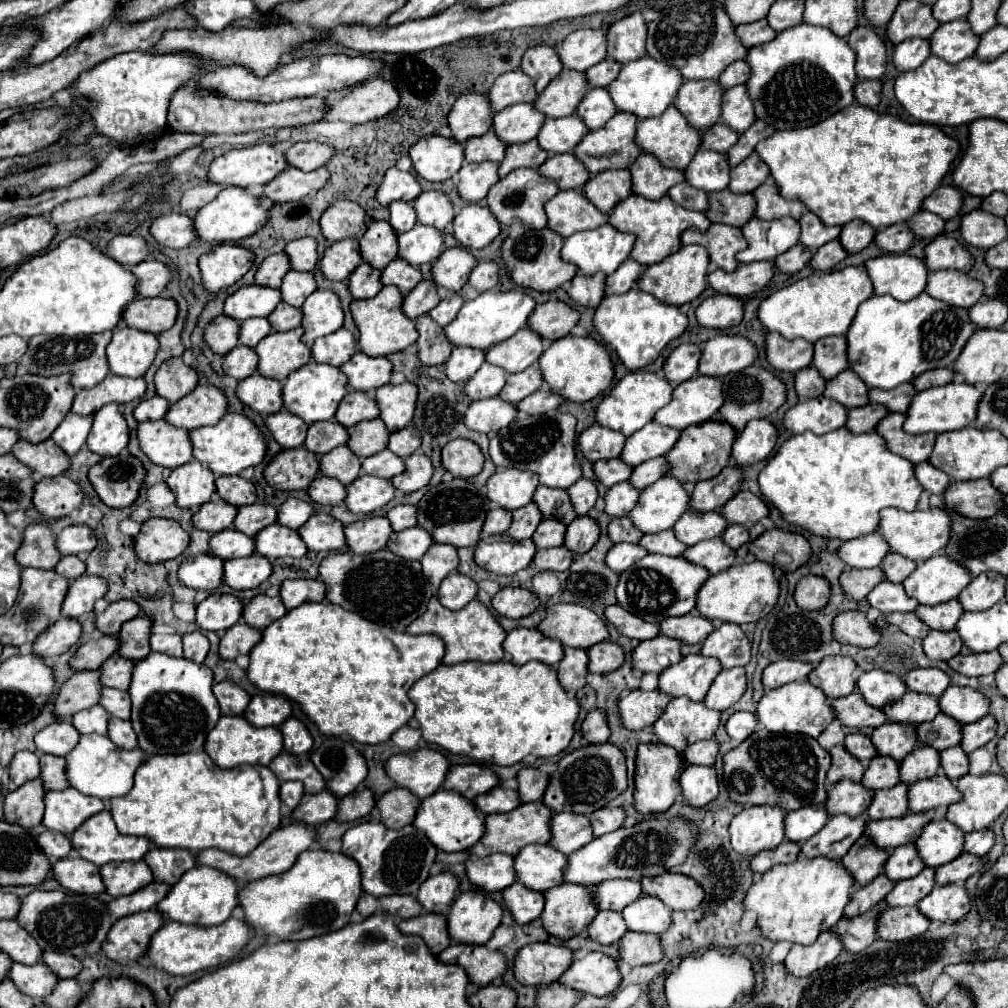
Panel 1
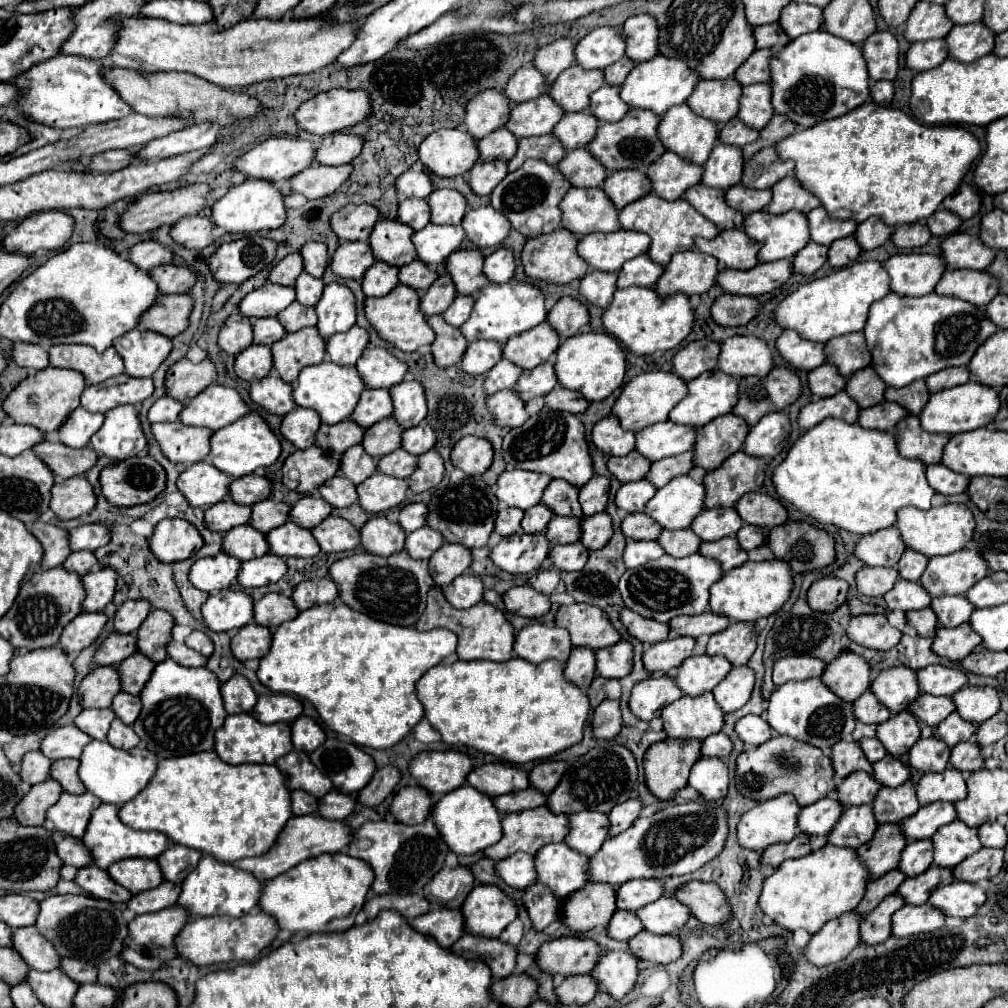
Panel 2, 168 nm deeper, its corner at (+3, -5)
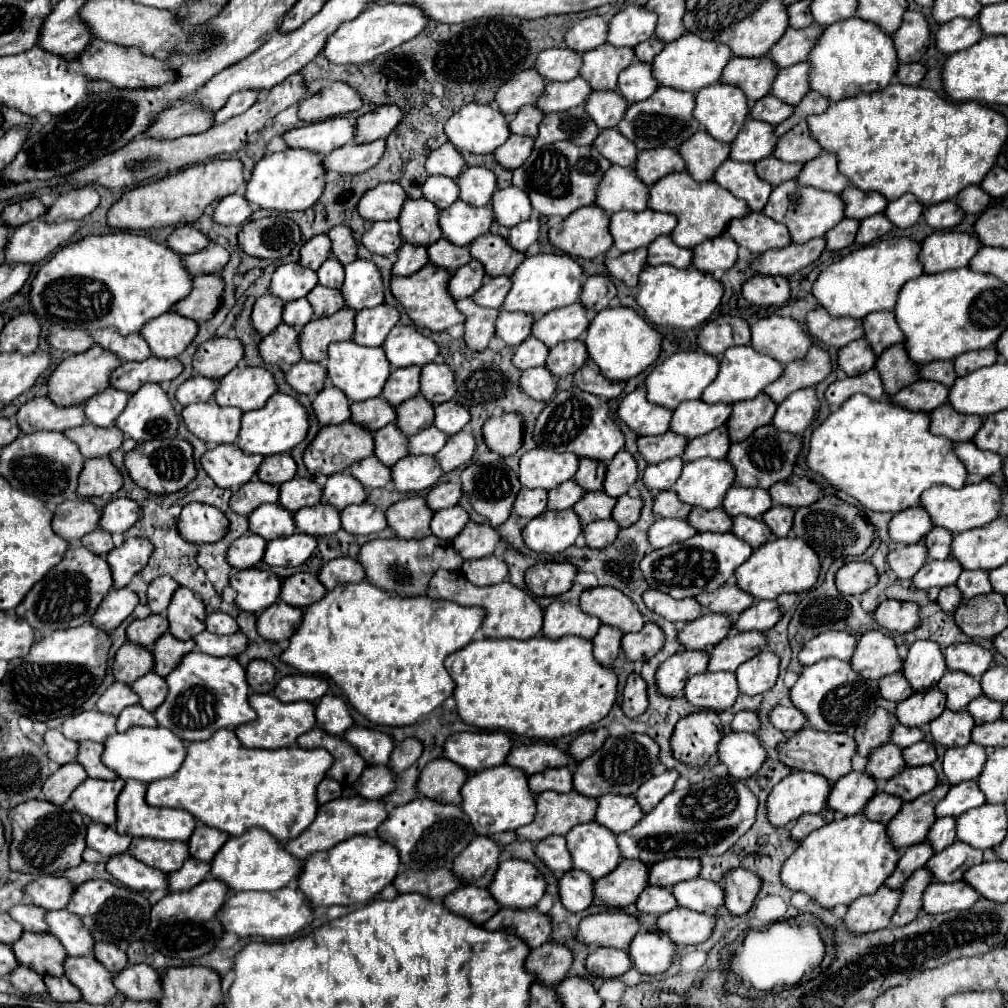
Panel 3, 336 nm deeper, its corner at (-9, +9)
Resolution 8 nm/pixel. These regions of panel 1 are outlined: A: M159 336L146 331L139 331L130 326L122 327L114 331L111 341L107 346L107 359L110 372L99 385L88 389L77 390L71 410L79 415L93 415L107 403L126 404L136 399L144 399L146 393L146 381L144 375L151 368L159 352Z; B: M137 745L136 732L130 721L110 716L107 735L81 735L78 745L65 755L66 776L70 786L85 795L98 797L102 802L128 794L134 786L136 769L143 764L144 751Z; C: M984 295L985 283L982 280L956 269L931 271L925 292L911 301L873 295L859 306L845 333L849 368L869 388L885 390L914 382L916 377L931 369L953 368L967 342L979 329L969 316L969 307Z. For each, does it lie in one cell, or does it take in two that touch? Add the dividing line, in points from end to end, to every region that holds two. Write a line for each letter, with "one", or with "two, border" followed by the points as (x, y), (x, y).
A: two, border (111, 374), (130, 377), (142, 376)
B: two, border (107, 735), (120, 748), (131, 749), (136, 745)
C: two, border (925, 292), (952, 305), (968, 308)

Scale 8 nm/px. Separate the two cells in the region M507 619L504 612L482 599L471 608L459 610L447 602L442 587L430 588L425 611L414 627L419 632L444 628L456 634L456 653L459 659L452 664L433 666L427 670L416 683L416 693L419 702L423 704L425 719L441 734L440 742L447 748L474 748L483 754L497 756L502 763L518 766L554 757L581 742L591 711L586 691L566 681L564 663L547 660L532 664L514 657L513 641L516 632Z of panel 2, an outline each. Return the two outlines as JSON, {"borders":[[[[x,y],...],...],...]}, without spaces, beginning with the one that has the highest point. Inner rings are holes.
{"borders":[[[[434,586],[429,589],[425,611],[414,627],[419,632],[428,632],[434,630],[434,628],[444,628],[444,630],[450,630],[453,634],[456,634],[458,639],[456,646],[458,660],[506,662],[506,660],[514,657],[513,641],[516,635],[511,626],[512,624],[507,619],[504,612],[482,599],[471,608],[459,610],[447,602],[445,595],[443,595],[442,587]]],[[[518,657],[506,662],[457,660],[427,670],[416,683],[416,693],[423,704],[425,719],[441,734],[440,742],[447,748],[474,748],[483,754],[497,756],[502,763],[516,766],[554,757],[581,742],[591,714],[586,691],[566,681],[564,663],[559,660],[547,660],[540,664],[532,664]]]]}

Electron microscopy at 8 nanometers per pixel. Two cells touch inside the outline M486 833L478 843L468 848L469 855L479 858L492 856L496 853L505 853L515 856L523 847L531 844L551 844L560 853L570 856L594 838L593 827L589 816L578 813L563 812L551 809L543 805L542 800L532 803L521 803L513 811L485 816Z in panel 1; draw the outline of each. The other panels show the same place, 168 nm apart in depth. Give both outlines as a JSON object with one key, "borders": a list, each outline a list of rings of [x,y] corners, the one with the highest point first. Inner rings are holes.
{"borders":[[[[542,800],[532,803],[521,803],[513,811],[485,816],[486,833],[478,843],[468,848],[469,855],[479,858],[492,856],[496,853],[505,853],[515,856],[523,847],[531,844],[549,844],[552,840],[551,819],[553,812],[543,805]]],[[[561,810],[553,812],[551,835],[549,844],[567,856],[595,839],[589,816]]]]}

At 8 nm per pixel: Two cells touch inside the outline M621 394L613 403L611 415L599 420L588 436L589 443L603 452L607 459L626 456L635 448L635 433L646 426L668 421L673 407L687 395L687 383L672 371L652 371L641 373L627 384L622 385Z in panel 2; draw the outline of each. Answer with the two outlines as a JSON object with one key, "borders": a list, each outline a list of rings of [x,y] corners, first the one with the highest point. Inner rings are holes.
{"borders":[[[[672,371],[641,373],[622,385],[621,394],[613,403],[611,415],[619,419],[622,430],[640,432],[646,426],[668,421],[673,407],[687,395],[687,383]]],[[[613,415],[606,416],[593,426],[588,436],[589,443],[596,450],[603,452],[607,459],[626,456],[635,448],[635,433],[622,430],[619,419]]]]}

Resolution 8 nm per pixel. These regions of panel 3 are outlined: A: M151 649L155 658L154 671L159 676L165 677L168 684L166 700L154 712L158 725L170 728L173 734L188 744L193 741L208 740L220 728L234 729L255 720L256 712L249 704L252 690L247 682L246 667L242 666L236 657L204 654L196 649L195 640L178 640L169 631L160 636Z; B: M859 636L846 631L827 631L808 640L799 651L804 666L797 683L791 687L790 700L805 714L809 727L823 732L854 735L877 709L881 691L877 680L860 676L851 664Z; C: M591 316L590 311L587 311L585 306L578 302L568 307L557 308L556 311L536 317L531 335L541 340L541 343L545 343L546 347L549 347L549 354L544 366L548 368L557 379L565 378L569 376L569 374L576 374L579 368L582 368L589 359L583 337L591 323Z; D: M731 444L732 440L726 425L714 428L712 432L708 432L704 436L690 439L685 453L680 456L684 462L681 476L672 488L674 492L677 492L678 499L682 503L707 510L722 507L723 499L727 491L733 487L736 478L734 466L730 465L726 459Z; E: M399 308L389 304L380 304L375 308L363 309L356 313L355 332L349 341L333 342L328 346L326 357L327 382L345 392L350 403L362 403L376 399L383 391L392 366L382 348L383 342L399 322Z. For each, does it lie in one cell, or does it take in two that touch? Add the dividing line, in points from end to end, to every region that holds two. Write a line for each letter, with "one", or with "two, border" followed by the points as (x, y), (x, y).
A: two, border (195, 649), (189, 651), (165, 677)
B: two, border (850, 661), (829, 656), (804, 667)
C: two, border (582, 339), (577, 338), (556, 343), (550, 349)
D: two, border (725, 458), (709, 458), (705, 456), (684, 463)
E: two, border (351, 339), (361, 345), (381, 346)

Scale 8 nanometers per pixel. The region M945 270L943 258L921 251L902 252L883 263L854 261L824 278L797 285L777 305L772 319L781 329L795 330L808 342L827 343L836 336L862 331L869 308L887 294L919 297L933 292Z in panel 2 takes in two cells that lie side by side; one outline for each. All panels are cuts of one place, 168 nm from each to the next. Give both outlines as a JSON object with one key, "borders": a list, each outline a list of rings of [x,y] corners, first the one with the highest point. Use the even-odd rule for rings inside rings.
{"borders":[[[[907,251],[883,262],[883,269],[890,279],[890,293],[919,297],[934,291],[946,264],[940,256]]],[[[854,261],[824,278],[797,285],[777,305],[772,319],[781,329],[795,330],[808,342],[827,343],[836,336],[862,331],[869,308],[887,294],[890,294],[890,279],[883,263]]]]}

